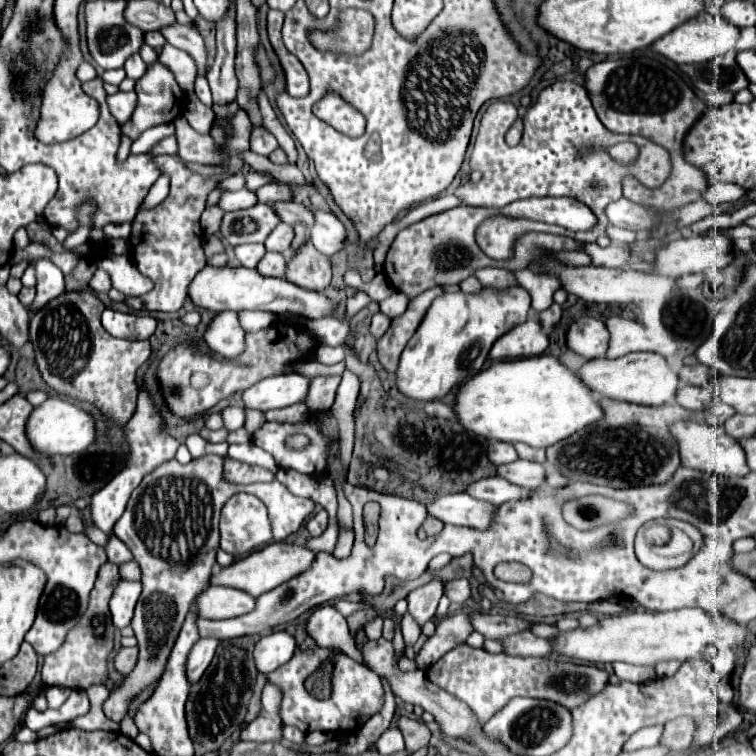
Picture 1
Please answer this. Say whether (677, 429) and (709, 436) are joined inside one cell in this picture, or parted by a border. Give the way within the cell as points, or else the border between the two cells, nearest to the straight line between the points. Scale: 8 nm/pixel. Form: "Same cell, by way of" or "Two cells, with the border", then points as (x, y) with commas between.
Same cell, by way of (679, 430)

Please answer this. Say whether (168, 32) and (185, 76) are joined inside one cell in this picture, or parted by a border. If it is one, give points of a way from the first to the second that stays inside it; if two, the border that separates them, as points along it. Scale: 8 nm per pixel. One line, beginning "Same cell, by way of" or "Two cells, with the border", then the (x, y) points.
Two cells, with the border (167, 44), (173, 45), (174, 47), (181, 49), (182, 51), (187, 51), (190, 54), (190, 57), (192, 57), (196, 64), (197, 77)

